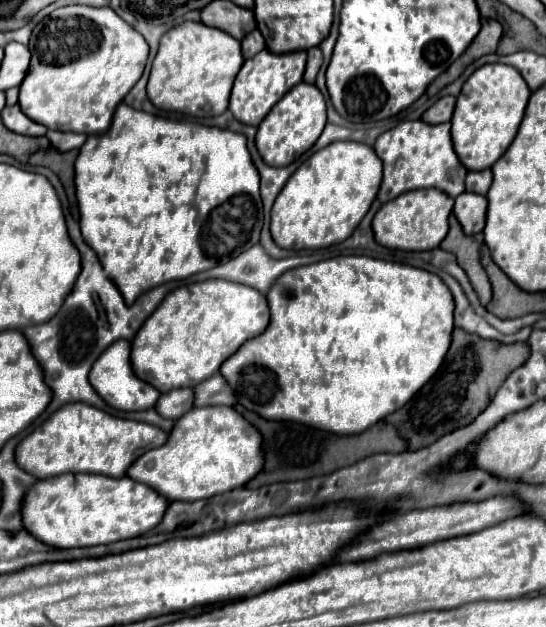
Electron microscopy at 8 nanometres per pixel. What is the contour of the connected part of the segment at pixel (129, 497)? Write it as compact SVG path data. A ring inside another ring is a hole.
M63 474L51 476L45 480L37 480L21 500L21 522L23 528L37 538L39 542L53 546L53 548L85 548L85 546L99 546L111 544L127 538L135 538L153 526L159 524L163 512L167 510L169 500L161 494L153 492L153 488L143 486L127 476L123 478L109 478L109 476L89 476L89 474Z

